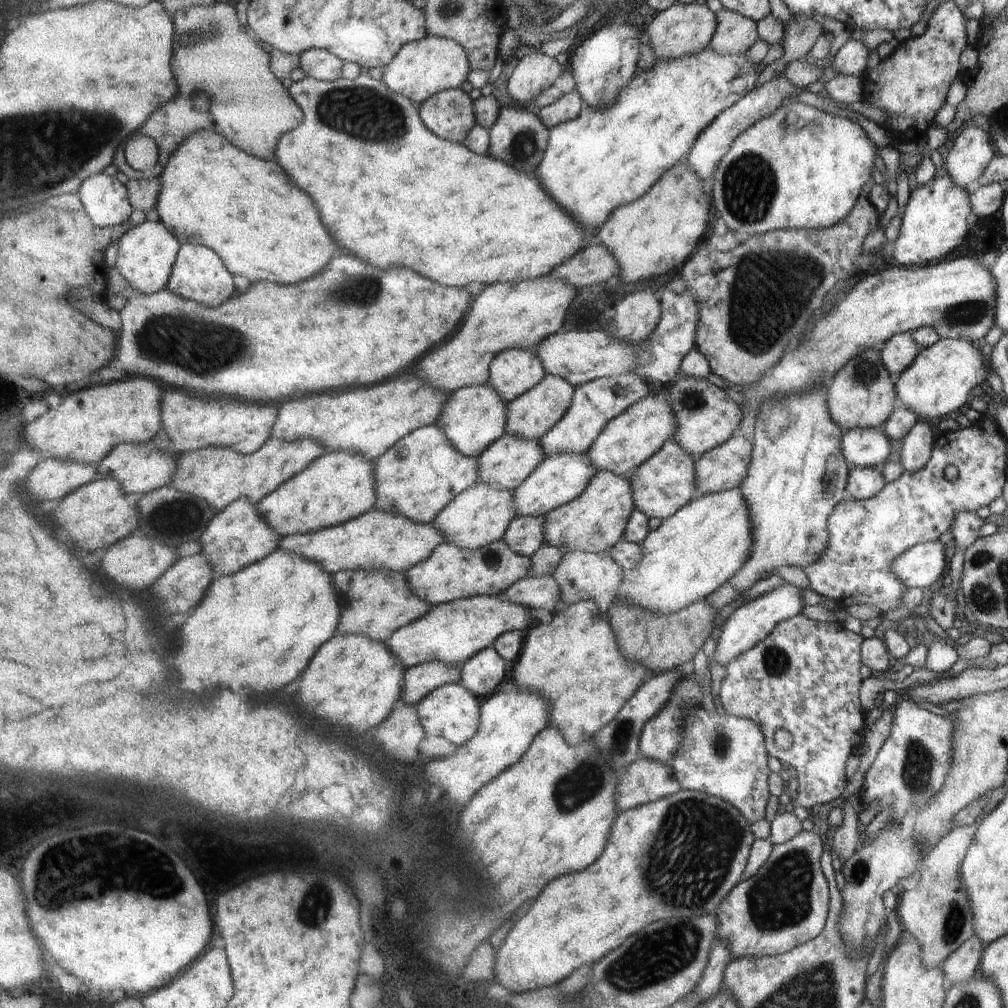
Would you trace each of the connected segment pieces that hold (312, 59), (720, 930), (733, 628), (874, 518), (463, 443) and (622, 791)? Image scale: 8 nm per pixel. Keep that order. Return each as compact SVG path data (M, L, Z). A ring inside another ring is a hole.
M323 49L307 50L300 57L301 66L299 68L308 77L329 82L343 78L343 66L345 66L345 63L329 51Z
M801 831L792 836L785 844L773 846L769 858L751 878L746 878L718 904L714 915L717 921L717 937L729 948L729 956L751 958L751 956L775 956L789 952L821 932L827 916L829 904L828 886L819 866L823 848L822 840L811 831Z
M778 578L773 579L773 588L771 592L749 600L747 604L739 606L727 620L722 624L718 640L712 643L712 649L709 649L709 660L719 666L731 664L731 660L738 658L742 652L753 648L755 644L761 642L772 628L781 620L785 620L801 613L803 602L801 602L801 591L791 583L781 584L779 588L776 587Z
M984 417L970 428L963 427L957 432L941 432L934 437L929 460L923 468L917 472L902 472L897 480L885 483L885 486L871 498L855 501L847 498L835 504L825 524L827 548L823 556L802 568L803 574L809 580L810 589L834 601L839 608L853 605L871 606L881 615L887 610L899 608L906 586L891 572L891 562L895 560L895 556L903 554L916 544L937 541L943 532L949 530L951 520L957 512L975 512L978 508L987 507L995 498L1001 496L1007 473L1007 451L1003 438L1004 435L996 422ZM947 467L957 468L955 482L946 479Z
M491 383L459 389L450 394L443 404L442 415L437 420L451 446L459 449L463 456L480 457L494 442L507 433L507 402Z
M643 756L619 777L615 794L619 814L673 796L683 789L672 766Z

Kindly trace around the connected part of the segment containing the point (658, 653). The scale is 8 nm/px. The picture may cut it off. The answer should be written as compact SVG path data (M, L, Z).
M617 600L610 610L611 626L618 632L619 646L623 654L633 657L638 654L639 662L647 665L650 676L670 670L688 667L699 650L705 649L714 628L714 609L703 600L681 613L659 616L651 610L639 608L627 600Z

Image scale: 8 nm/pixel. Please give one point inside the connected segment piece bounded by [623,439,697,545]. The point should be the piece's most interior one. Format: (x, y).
(667, 482)

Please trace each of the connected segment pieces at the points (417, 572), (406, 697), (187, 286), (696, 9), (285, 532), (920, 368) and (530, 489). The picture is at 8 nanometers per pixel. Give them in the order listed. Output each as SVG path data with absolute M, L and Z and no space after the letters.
M500 540L477 550L459 548L458 544L445 541L439 545L429 560L417 564L406 572L407 582L415 596L423 597L432 606L473 596L499 596L515 583L527 578L533 570L532 556L515 552L506 540Z
M429 662L408 669L401 702L416 706L437 688L462 680L462 669L445 662Z
M185 243L182 244L178 259L175 261L168 289L177 296L195 301L197 304L219 308L235 294L233 277L234 273L227 268L218 252L201 244Z
M696 1L691 4L678 2L671 8L658 13L650 22L646 28L645 41L651 46L659 60L683 58L683 56L691 56L691 54L701 52L703 48L707 47L707 44L713 39L716 26L717 17L706 5L702 6Z
M335 450L324 453L301 474L267 495L257 504L257 508L263 520L285 538L341 526L367 514L377 504L378 473L375 461L359 452Z
M940 338L935 344L920 349L907 370L892 376L898 407L911 410L917 420L936 420L959 410L967 402L969 390L986 380L984 363L981 351L968 340Z
M589 453L585 454L559 454L546 458L523 484L513 490L513 500L517 506L519 516L545 516L549 512L557 510L582 495L587 486L598 473Z

